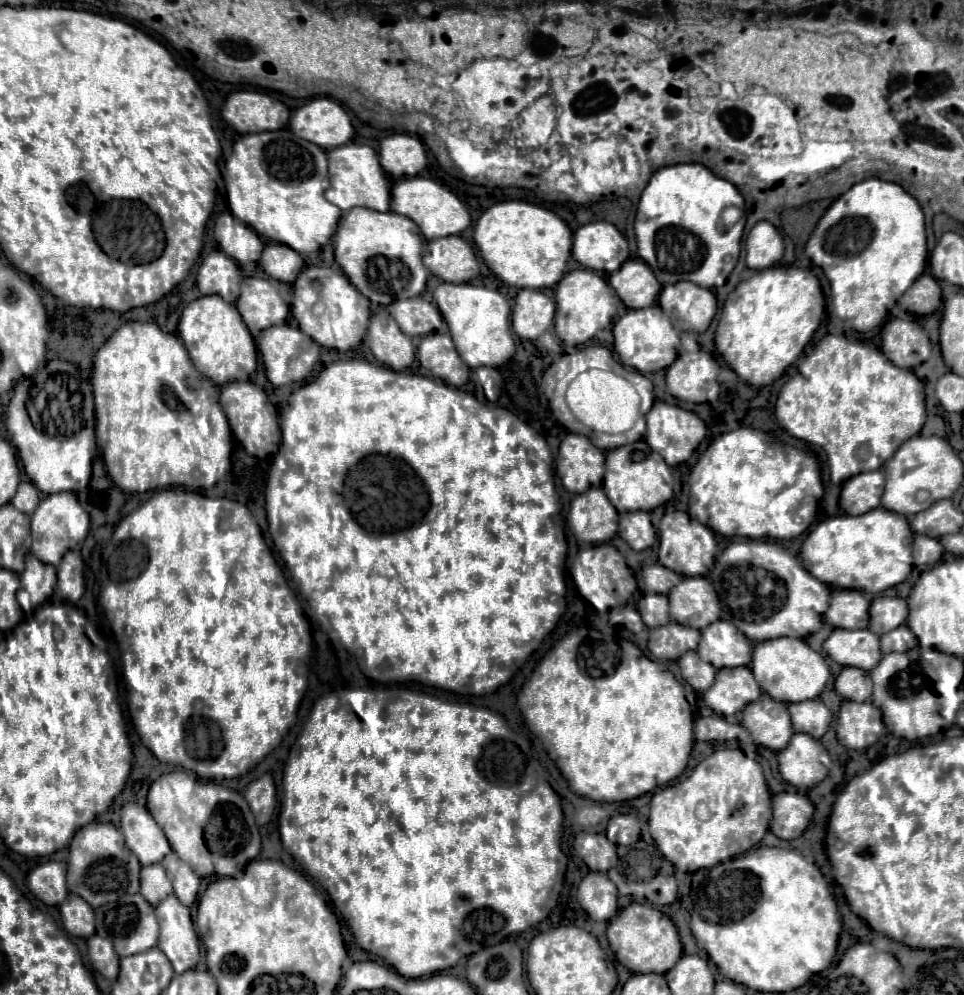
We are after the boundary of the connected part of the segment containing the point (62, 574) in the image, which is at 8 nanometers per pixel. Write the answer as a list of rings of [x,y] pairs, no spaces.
[[[67,552],[57,566],[57,586],[52,594],[51,602],[75,604],[85,591],[83,577],[84,563],[79,552]]]

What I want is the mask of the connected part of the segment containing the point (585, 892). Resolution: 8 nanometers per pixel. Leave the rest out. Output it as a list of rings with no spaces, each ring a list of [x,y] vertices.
[[[589,872],[577,888],[577,898],[583,910],[597,922],[611,920],[617,906],[617,886],[603,872]]]

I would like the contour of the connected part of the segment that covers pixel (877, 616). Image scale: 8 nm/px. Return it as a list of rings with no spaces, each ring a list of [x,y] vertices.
[[[879,596],[871,602],[869,614],[869,628],[877,634],[885,634],[907,622],[907,602],[903,598]]]

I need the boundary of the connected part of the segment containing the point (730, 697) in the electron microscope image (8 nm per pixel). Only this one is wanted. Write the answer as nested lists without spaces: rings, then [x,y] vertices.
[[[739,666],[739,668],[721,668],[717,672],[717,678],[715,678],[715,684],[703,692],[703,702],[717,714],[721,716],[733,716],[737,714],[739,710],[745,708],[745,704],[751,704],[755,702],[757,698],[761,696],[761,688],[759,684],[755,682],[755,676],[753,672],[747,668],[747,666]]]

